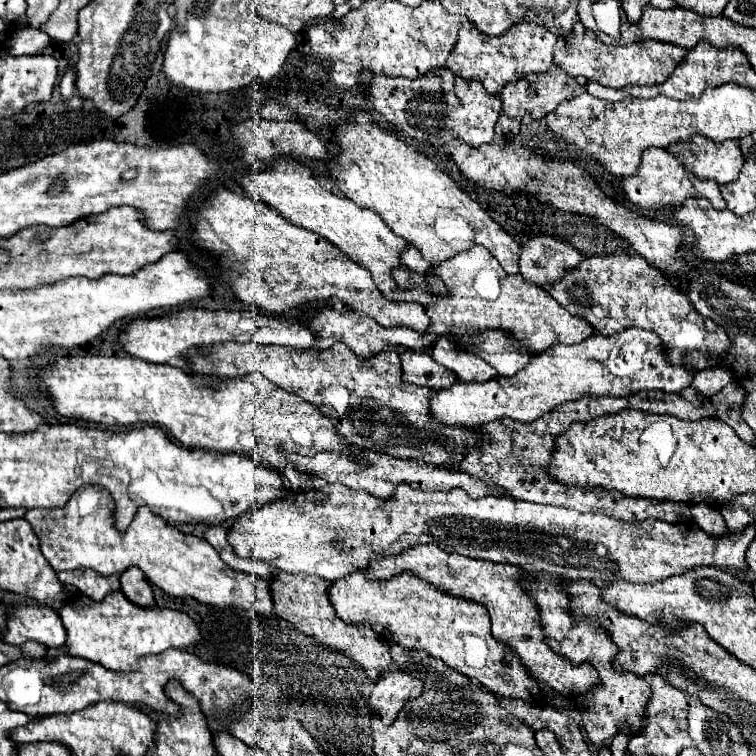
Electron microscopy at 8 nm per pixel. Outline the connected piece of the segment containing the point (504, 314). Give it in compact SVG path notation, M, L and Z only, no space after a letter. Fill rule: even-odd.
M472 246L444 264L434 266L434 274L444 280L450 292L440 294L438 302L426 308L432 320L430 334L476 336L486 330L504 330L512 340L536 354L548 348L548 344L576 344L594 334L594 328L586 320L566 312L544 288L522 280L520 274L508 276L484 246Z

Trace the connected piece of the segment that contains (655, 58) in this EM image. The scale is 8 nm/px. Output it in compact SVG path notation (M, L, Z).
M576 24L568 36L558 38L554 48L554 62L560 68L564 68L564 72L568 72L570 76L586 76L588 80L596 80L602 86L624 88L632 84L638 86L662 84L674 72L676 64L684 58L684 54L686 54L684 48L658 40L634 42L628 46L608 46L600 42L582 24Z

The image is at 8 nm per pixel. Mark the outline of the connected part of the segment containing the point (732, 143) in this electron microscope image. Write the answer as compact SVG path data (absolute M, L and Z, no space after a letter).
M696 136L696 140L688 140L688 144L680 146L682 148L672 148L672 154L690 174L712 178L718 184L734 182L740 176L744 154L736 140L714 142L704 136Z

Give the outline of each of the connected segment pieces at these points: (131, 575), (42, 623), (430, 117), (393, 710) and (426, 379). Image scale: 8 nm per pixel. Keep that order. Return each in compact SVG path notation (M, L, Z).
M132 566L126 572L122 572L120 584L122 584L124 594L128 594L128 600L132 600L136 604L154 604L152 588L140 568Z
M16 606L20 608L20 616L8 624L8 632L4 634L4 642L12 646L20 646L24 642L40 642L48 648L60 648L66 642L66 628L58 612L44 606Z
M446 66L428 70L416 80L374 76L366 88L366 100L372 102L378 114L382 114L398 132L410 130L410 138L416 138L426 146L442 148L458 138L472 148L480 148L494 138L494 124L500 116L500 98L488 96L474 80L454 76Z
M386 672L382 680L376 682L370 696L370 714L386 720L386 726L394 724L398 712L408 700L422 694L422 682L408 676L406 672Z
M396 346L396 352L400 354L402 360L402 382L404 384L416 384L416 386L426 386L426 388L450 388L458 376L444 368L442 364L436 364L430 354L410 350L406 346Z

